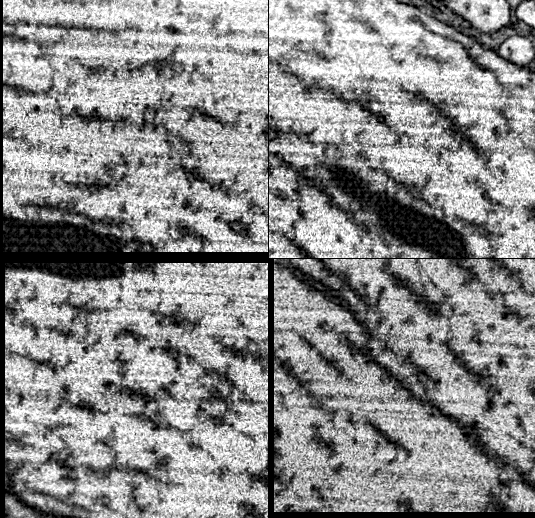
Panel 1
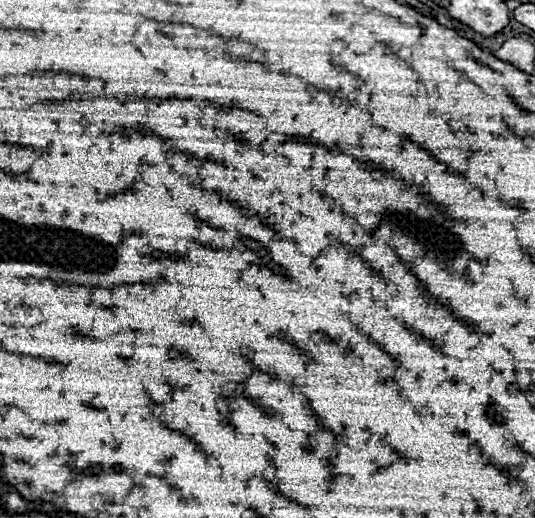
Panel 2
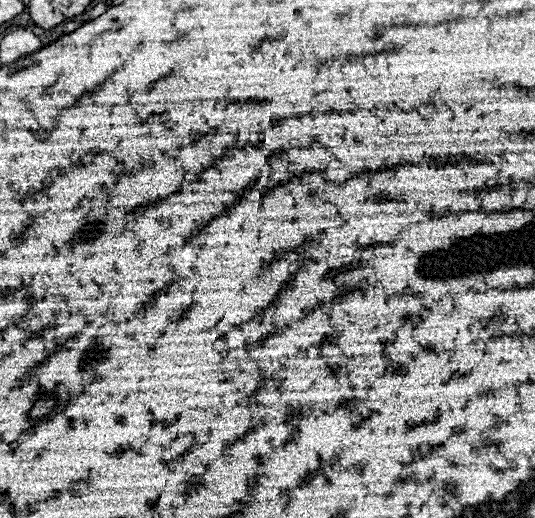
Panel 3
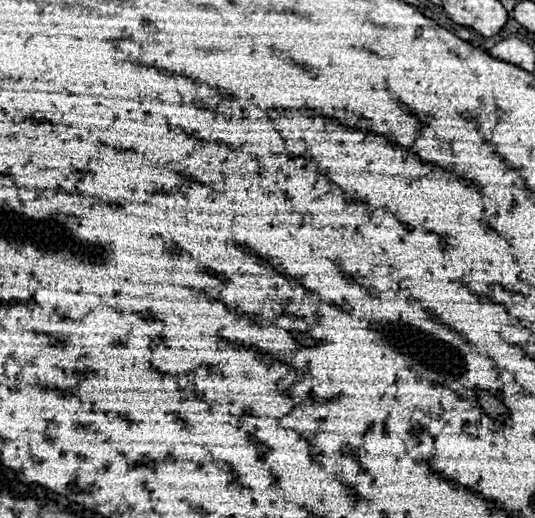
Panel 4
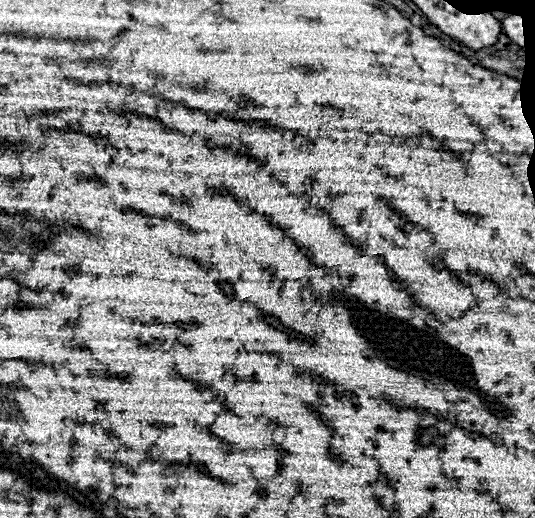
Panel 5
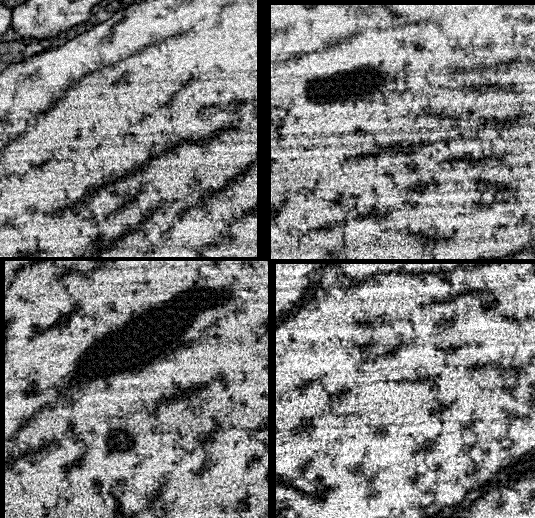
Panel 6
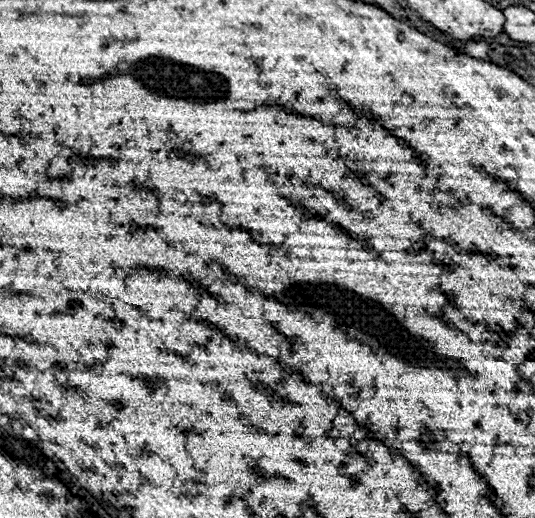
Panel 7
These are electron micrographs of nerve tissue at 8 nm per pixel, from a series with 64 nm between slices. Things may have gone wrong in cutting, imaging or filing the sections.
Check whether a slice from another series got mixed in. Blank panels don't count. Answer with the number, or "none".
none

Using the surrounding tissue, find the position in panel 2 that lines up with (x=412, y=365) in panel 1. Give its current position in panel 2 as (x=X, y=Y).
(x=406, y=371)

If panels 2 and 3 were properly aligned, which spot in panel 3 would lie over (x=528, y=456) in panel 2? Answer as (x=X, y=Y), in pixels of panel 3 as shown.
(x=8, y=447)

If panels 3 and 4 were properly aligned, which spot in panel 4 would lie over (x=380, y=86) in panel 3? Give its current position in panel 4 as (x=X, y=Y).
(x=151, y=77)

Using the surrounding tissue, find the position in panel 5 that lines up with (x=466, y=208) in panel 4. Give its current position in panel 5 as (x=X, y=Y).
(x=457, y=202)

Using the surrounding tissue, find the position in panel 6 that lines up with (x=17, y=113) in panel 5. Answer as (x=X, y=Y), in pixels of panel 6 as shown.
(x=511, y=121)

